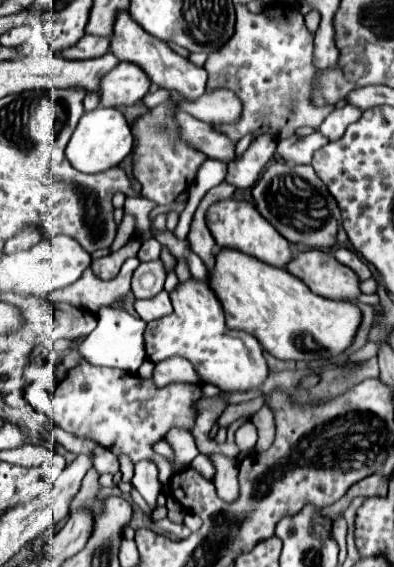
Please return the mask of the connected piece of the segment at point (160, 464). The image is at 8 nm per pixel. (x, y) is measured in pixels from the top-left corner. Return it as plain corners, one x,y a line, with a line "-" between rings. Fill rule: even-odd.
85,336
71,340
69,354
63,356
65,364
71,364
65,370
65,376
55,388
53,394
53,420
67,432
79,438
91,438
113,454
127,454
133,462
149,458
157,464
159,480
168,483
174,474
171,463
151,450
151,444
163,440
171,426
193,426
193,404
201,398
201,386
189,382
173,382
165,388
155,388
151,380
143,380
141,386
137,375
123,372
119,368
103,368
89,364
77,350

